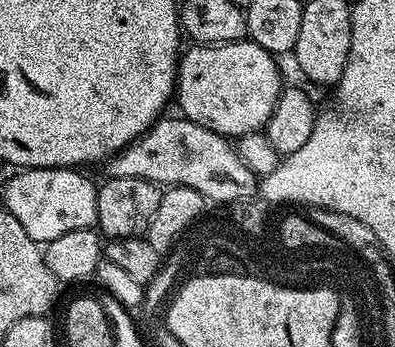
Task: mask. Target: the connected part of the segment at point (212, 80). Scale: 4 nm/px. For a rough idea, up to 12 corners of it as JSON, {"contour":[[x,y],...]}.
{"contour":[[249,41],[194,45],[176,107],[227,137],[262,131],[284,86]]}

